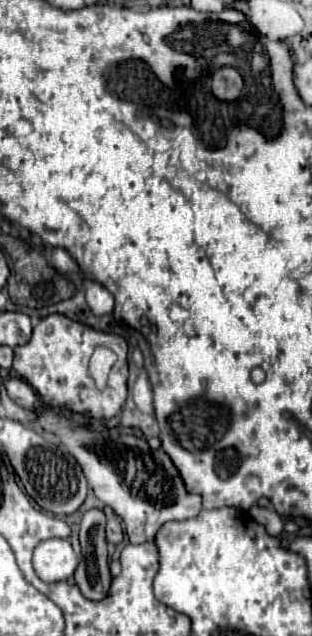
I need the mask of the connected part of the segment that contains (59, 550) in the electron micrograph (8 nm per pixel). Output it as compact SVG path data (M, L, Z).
M63 538L39 542L33 552L33 568L43 582L57 582L73 576L77 568L77 556L71 548L71 542Z

